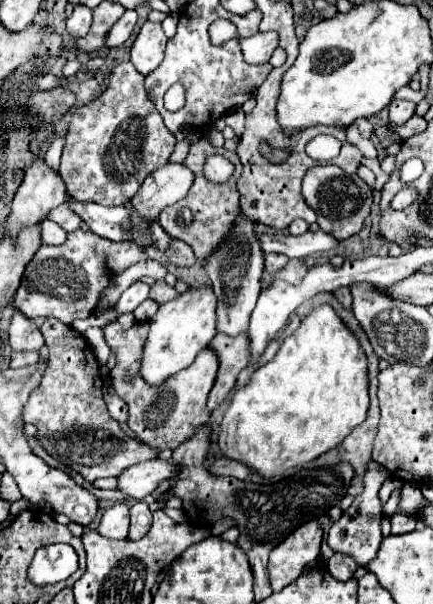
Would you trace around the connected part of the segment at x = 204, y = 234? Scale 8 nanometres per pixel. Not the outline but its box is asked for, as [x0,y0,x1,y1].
[159,139,241,263]

